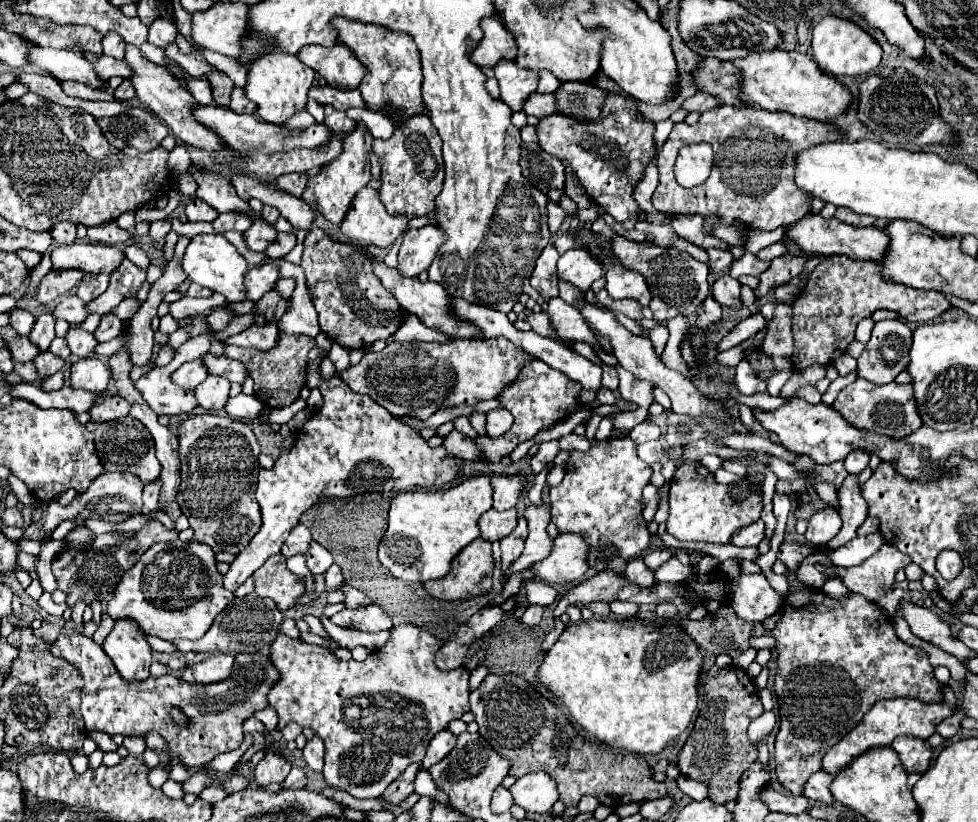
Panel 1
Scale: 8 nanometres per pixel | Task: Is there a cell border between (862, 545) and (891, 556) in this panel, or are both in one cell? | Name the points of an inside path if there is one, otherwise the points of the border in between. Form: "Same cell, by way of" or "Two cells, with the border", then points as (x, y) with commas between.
Two cells, with the border (840, 567), (850, 568), (859, 566), (861, 563), (866, 562), (868, 558), (874, 556), (885, 542)

